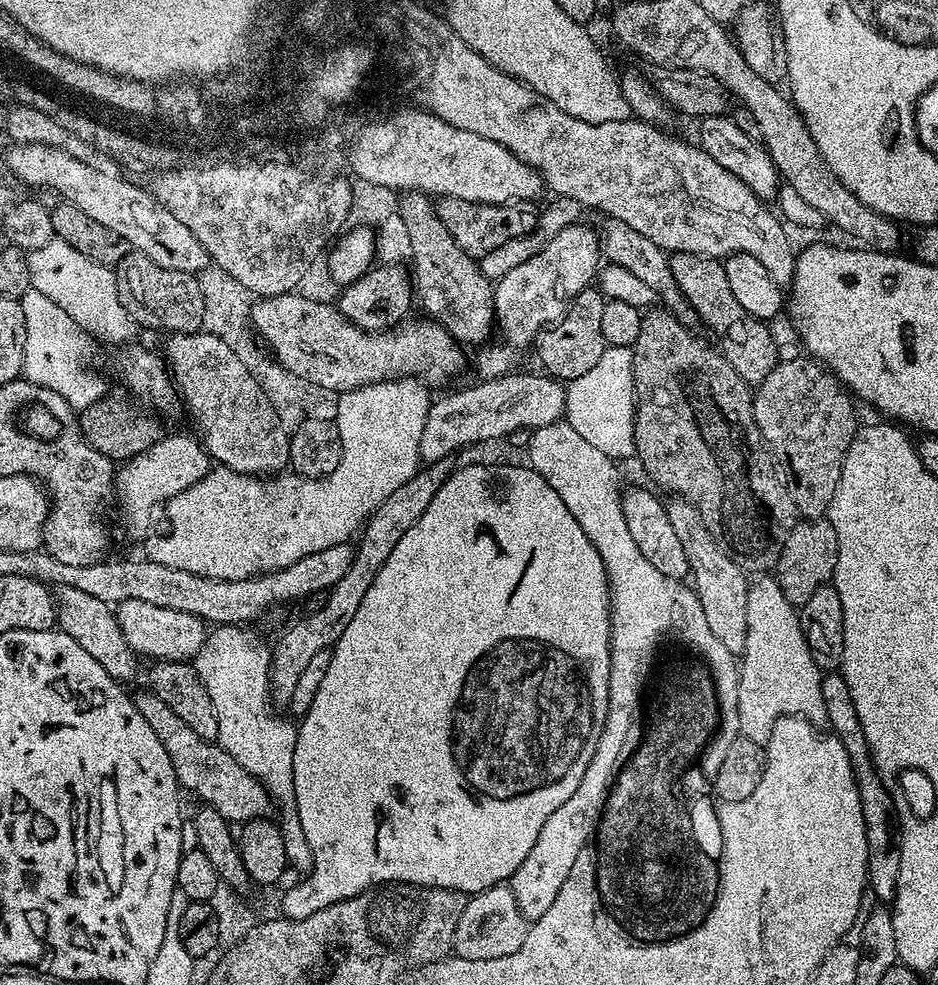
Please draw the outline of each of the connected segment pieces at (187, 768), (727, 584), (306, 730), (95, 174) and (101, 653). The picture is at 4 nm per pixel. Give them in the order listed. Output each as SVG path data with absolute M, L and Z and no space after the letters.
M145 694L145 696L135 697L136 709L146 718L150 724L150 730L158 736L158 742L166 746L166 754L170 754L170 762L176 771L176 779L185 789L189 788L192 792L197 792L204 799L203 803L212 808L222 818L226 818L233 825L239 826L246 820L259 820L269 815L271 808L273 811L274 801L269 796L268 791L262 786L258 778L254 778L226 750L221 748L219 743L211 740L203 740L162 698Z
M672 498L667 501L666 507L670 514L670 523L674 525L674 531L682 541L682 550L686 550L690 580L694 585L698 602L702 602L702 614L706 614L706 623L728 650L735 654L743 653L745 646L748 645L749 577L743 568L738 567L721 550L718 542L714 542L710 530L706 530L693 504L687 500Z
M468 464L451 473L444 485L430 498L430 506L426 506L426 514L402 534L398 546L390 550L390 558L378 570L374 582L370 582L370 590L362 597L354 618L350 618L350 626L342 630L342 638L332 645L330 651L330 666L326 666L326 674L322 682L318 682L318 690L314 694L314 702L310 702L306 715L299 721L296 730L296 749L294 750L294 798L298 818L302 822L302 831L306 833L306 841L310 842L310 850L313 851L313 870L306 878L301 879L297 885L298 900L301 905L317 912L326 905L334 902L342 902L346 898L354 898L363 892L373 891L381 886L390 884L420 884L424 888L445 888L465 894L485 892L488 888L494 888L511 881L512 875L522 866L534 850L534 842L538 842L538 834L542 834L542 826L546 826L546 818L578 790L578 782L586 774L590 766L590 758L596 749L598 739L598 717L603 718L608 709L608 691L610 690L610 633L612 633L612 613L610 611L610 597L608 595L608 575L604 569L602 558L590 538L584 536L582 526L578 526L578 518L566 510L566 502L558 498L552 489L547 487L543 480L539 479L535 472L512 472L508 464Z
M22 144L13 149L8 156L8 168L22 183L32 188L53 188L58 197L119 236L129 249L146 254L150 262L158 262L158 266L166 266L166 270L193 274L200 274L204 267L209 267L210 257L202 242L198 242L166 206L159 204L147 187L138 188L112 172L87 164L87 159L79 155L48 144Z
M59 585L55 589L54 595L58 601L56 609L56 624L59 631L70 634L110 678L118 682L132 680L136 676L136 664L138 657L133 652L131 646L126 642L126 638L120 630L120 624L116 621L113 605L102 602L102 598L93 598L90 594L85 594L83 590L74 590L74 586Z

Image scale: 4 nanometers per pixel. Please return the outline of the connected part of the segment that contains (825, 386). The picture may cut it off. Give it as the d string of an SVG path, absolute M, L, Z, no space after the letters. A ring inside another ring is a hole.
M781 359L763 382L755 385L752 413L760 439L782 473L797 513L804 520L818 520L834 498L842 462L856 436L857 405L840 379L819 360L803 359Z

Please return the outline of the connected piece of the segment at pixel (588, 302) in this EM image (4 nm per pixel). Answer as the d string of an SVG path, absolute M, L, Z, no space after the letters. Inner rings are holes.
M589 286L572 300L566 314L555 324L544 329L534 341L536 356L545 373L554 380L569 382L582 377L597 365L605 350L602 338L602 306L606 297L595 287Z

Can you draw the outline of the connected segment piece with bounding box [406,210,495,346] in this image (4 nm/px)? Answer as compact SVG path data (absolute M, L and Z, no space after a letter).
M436 210L432 224L412 224L412 228L407 224L406 230L410 237L414 292L426 310L425 315L442 325L459 343L483 345L488 329L492 330L495 323L493 283L482 274L479 263L454 242Z

